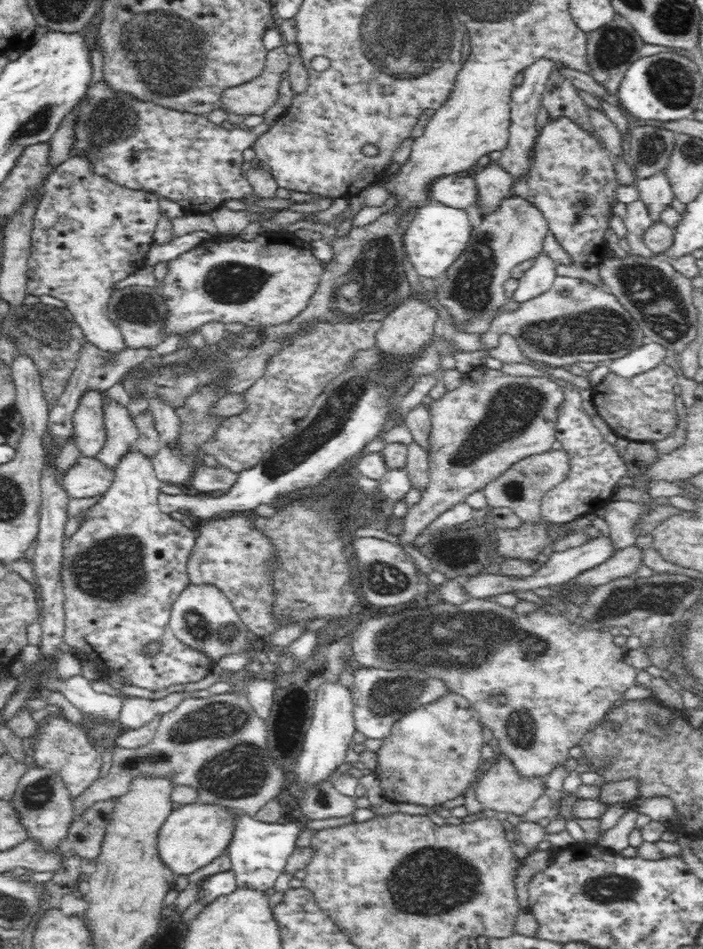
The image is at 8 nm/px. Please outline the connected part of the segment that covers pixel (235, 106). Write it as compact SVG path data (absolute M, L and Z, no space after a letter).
M267 52L264 71L250 82L227 88L222 94L224 110L237 115L264 116L280 98L281 82L286 76L286 56L284 52Z

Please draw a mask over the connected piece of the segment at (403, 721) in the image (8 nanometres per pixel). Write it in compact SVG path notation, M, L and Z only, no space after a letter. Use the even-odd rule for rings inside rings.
M450 692L420 705L392 725L390 734L383 737L382 745L376 750L375 771L383 797L388 801L432 807L464 795L475 778L482 746L482 724L467 698ZM436 780L448 780L446 784L458 786L428 786L436 784Z

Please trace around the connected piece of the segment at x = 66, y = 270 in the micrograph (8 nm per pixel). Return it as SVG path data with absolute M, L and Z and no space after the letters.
M70 156L52 170L37 198L30 236L30 256L26 262L27 294L38 297L50 295L66 302L66 309L73 315L87 342L98 349L112 354L127 349L125 338L110 321L107 312L108 298L112 294L110 288L144 266L158 217L158 199L154 193L115 184L94 172L94 164L91 164L88 156Z

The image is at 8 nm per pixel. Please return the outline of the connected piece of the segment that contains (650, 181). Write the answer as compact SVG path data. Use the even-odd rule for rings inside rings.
M666 170L647 179L637 179L636 186L640 193L639 198L648 207L653 222L660 222L660 212L672 202L675 195Z

